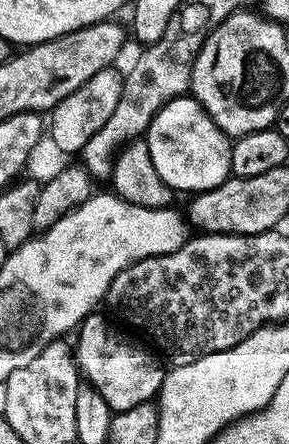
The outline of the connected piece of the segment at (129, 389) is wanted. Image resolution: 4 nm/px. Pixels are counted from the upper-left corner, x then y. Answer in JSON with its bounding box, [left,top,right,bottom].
[73,314,165,412]

